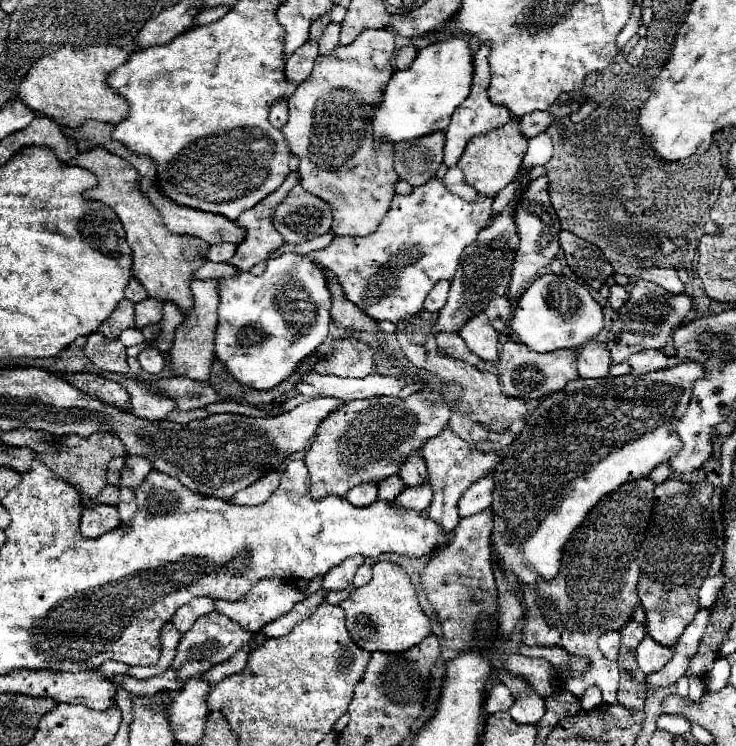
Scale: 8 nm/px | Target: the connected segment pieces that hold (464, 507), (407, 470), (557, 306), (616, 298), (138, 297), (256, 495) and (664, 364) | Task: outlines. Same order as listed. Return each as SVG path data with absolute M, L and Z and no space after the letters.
M488 475L476 481L470 489L466 489L464 497L460 497L460 503L458 503L460 517L468 517L488 509L492 503L492 491L494 491L494 475Z
M418 451L410 453L406 457L406 461L404 461L404 465L402 465L402 469L400 469L398 475L400 475L402 481L406 481L408 487L424 483L426 481L426 475L428 475L426 473L426 461L424 461L424 457Z
M542 275L538 277L518 299L510 329L518 339L532 351L556 351L556 349L578 349L592 341L604 327L602 307L592 299L584 281L566 275Z
M620 285L610 287L610 299L608 301L610 301L610 307L614 311L618 311L626 303L626 299L628 299L628 291L624 287L620 287Z
M132 277L130 281L128 281L128 285L126 285L126 289L124 289L124 297L126 299L132 299L132 301L144 301L148 295L146 295L146 291L144 291L144 287Z
M272 471L266 477L262 477L260 481L252 483L250 487L242 489L240 493L236 493L234 503L236 505L260 505L272 495L272 491L278 489L278 485L280 485L280 473Z
M648 351L648 353L634 353L632 357L628 357L628 365L632 367L632 375L644 375L650 371L660 371L660 369L668 369L672 367L672 359L666 357L662 351Z

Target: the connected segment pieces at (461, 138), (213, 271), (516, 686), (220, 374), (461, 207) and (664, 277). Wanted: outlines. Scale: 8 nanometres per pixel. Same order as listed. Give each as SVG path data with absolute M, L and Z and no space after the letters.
M482 43L478 53L474 55L474 85L472 85L472 93L470 97L456 109L456 113L452 115L452 121L446 129L446 145L444 145L444 165L446 167L454 167L460 159L460 155L464 153L464 145L468 141L468 137L474 137L476 133L488 133L496 127L500 127L502 123L508 123L512 113L508 113L508 109L496 109L496 105L492 105L492 101L488 101L486 97L486 89L488 89L488 81L490 81L490 67L488 67L488 53L490 53L490 45Z
M208 261L202 269L196 271L194 279L210 279L210 277L218 277L218 279L224 279L224 277L234 277L236 275L236 269L230 269L230 265L226 263L212 263Z
M496 669L496 675L516 697L508 709L510 717L520 725L536 725L544 715L544 699L534 691L530 681L506 669Z
M214 359L212 363L212 371L210 371L210 385L216 387L216 391L220 393L220 397L224 397L226 401L236 401L236 403L252 403L252 405L262 405L262 403L270 403L282 395L286 395L288 391L294 389L296 381L300 379L298 373L294 373L288 381L284 381L280 387L276 387L274 391L264 391L264 393L252 393L252 389L240 385L224 367L222 361Z
M432 177L426 185L414 187L410 195L394 195L384 221L380 221L374 233L366 237L334 237L326 249L314 251L312 259L336 275L346 299L360 307L360 311L364 311L374 321L388 319L396 323L398 319L416 315L422 309L426 295L438 281L454 277L462 251L476 239L478 231L492 217L492 201L494 197L478 195L476 201L470 203L448 191L440 179Z
M658 267L642 269L642 271L640 271L640 277L642 277L642 279L648 279L648 281L660 285L660 287L664 287L664 289L670 291L670 293L680 293L680 291L684 291L684 285L682 285L682 281L678 279L676 269L658 269Z

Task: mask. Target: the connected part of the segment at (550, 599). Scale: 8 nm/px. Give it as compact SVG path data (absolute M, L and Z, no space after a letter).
M640 477L604 495L568 539L560 561L560 573L550 581L538 579L534 585L520 585L520 595L526 605L522 643L538 647L556 645L590 663L590 669L584 673L559 674L563 677L561 686L578 699L588 687L596 685L604 703L616 703L620 678L618 664L600 653L596 641L602 633L624 629L640 603L636 589L640 575L636 551L644 541L652 503L654 483L650 477Z

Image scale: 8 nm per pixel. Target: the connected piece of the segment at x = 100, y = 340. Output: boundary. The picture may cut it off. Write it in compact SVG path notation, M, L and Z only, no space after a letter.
M96 331L88 337L84 353L102 371L112 371L112 373L126 373L128 371L126 347L118 339L106 343L104 337Z

